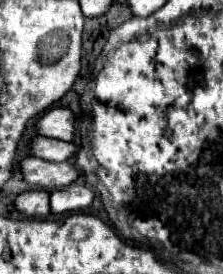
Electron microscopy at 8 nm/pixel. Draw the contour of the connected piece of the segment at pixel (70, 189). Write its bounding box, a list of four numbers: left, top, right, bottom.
[51,184,93,214]

